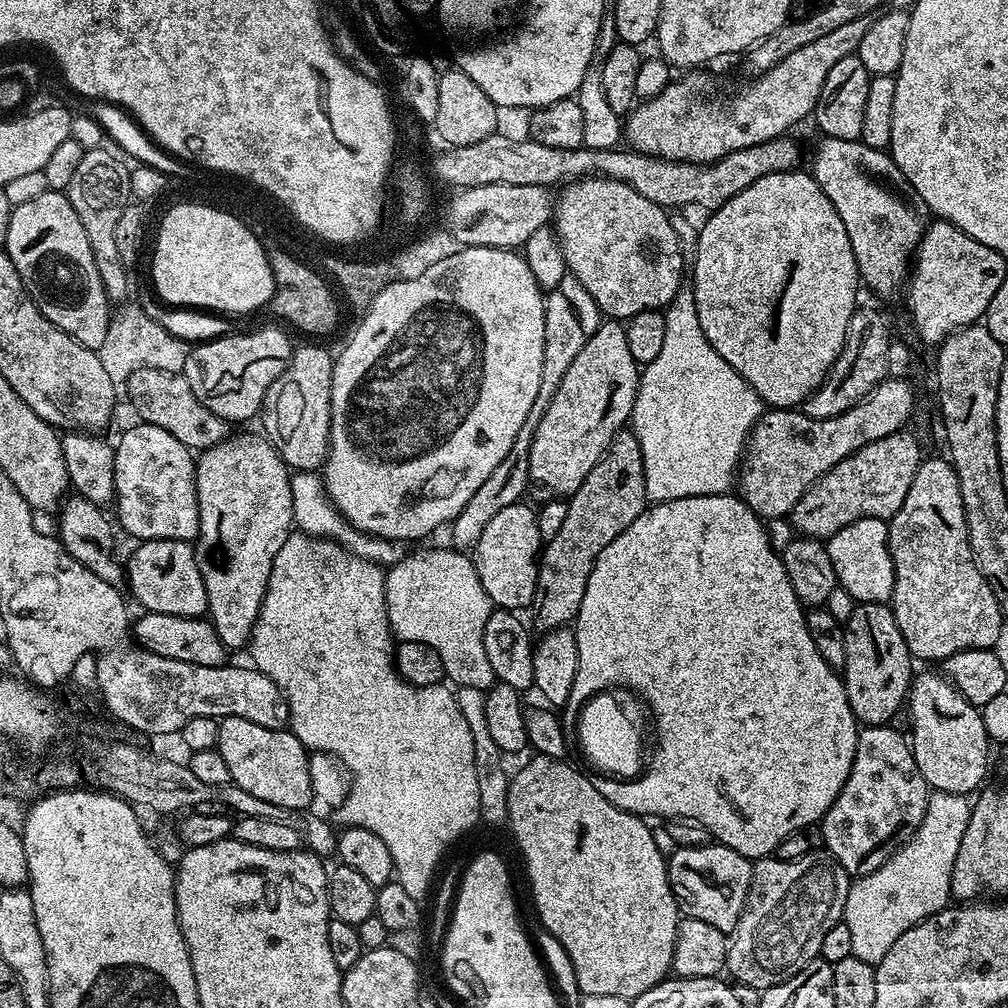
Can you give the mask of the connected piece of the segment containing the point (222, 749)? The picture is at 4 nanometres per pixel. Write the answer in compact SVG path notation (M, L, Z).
M223 717L219 721L220 729L216 735L216 751L222 754L226 767L230 770L232 783L242 786L254 798L262 798L262 802L274 802L274 806L304 810L308 803L313 803L310 768L308 766L309 749L288 728L267 728L258 726L258 722L250 722L247 718Z

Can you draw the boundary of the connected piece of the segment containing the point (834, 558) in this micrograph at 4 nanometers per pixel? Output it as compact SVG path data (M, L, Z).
M861 518L850 522L850 526L842 526L838 534L828 537L826 547L837 585L853 596L857 604L888 604L891 601L896 571L888 549L887 520Z

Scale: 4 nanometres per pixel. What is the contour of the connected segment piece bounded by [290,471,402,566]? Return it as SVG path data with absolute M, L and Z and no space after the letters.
M316 472L291 473L290 494L292 495L292 518L295 527L308 536L321 536L324 540L333 540L343 548L361 556L363 560L374 560L381 566L391 566L402 556L401 545L390 540L380 540L377 536L368 536L359 532L343 514L332 505L324 481Z

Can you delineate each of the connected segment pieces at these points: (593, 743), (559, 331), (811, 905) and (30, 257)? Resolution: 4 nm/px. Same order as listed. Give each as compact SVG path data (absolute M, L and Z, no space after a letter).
M596 693L581 705L578 742L597 773L617 779L635 779L643 769L642 740L635 722L618 704L613 693Z
M567 275L554 286L544 301L544 317L546 318L546 346L542 346L542 382L538 382L538 398L534 398L534 406L530 406L530 414L526 414L526 422L522 422L522 430L518 430L518 438L514 438L514 446L506 453L506 458L498 462L498 466L491 472L490 478L478 486L474 498L462 506L462 510L456 515L456 519L450 525L452 531L451 547L459 550L475 549L478 538L482 538L482 530L495 516L506 506L517 503L524 491L529 491L530 481L530 446L534 442L534 434L538 430L538 422L546 415L546 410L558 390L558 382L566 378L566 370L574 363L574 358L586 346L586 342L600 329L602 313L600 307L590 298L590 293L582 282L574 275Z
M813 850L807 856L793 860L765 858L753 863L748 897L728 942L726 972L733 976L731 979L736 984L763 990L794 978L798 970L819 957L822 938L830 926L843 921L850 877L833 856L820 854Z
M49 190L31 202L15 205L3 247L38 310L82 346L99 349L106 340L113 313L108 312L110 301L94 262L94 250L90 250L90 238L86 238L86 229L67 195Z

